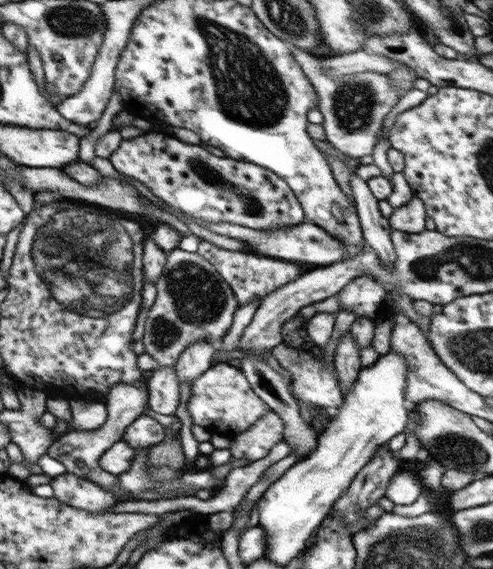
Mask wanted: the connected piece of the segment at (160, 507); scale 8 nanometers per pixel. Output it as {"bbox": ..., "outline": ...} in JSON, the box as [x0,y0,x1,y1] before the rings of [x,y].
{"bbox":[111,440,291,515],"outline":[[[282,440],[278,441],[270,452],[261,459],[251,461],[249,463],[236,463],[229,474],[225,477],[222,488],[215,491],[214,495],[208,500],[200,500],[194,494],[182,495],[172,499],[156,499],[147,501],[144,499],[131,499],[128,501],[119,502],[115,506],[111,506],[112,513],[142,513],[142,514],[165,514],[167,512],[177,511],[180,509],[188,509],[194,513],[202,515],[212,515],[220,512],[233,512],[235,508],[245,497],[245,494],[256,484],[264,474],[265,470],[272,466],[275,462],[286,458],[291,454],[289,444]]]}

